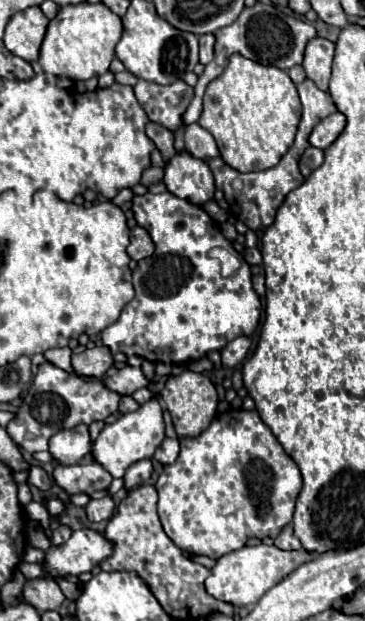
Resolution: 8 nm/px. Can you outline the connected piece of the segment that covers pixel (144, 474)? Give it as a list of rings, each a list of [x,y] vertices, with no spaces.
[[[142,459],[134,465],[130,465],[130,469],[126,471],[124,475],[124,481],[126,481],[126,489],[132,489],[136,485],[142,485],[150,479],[152,475],[152,461],[150,459]]]

